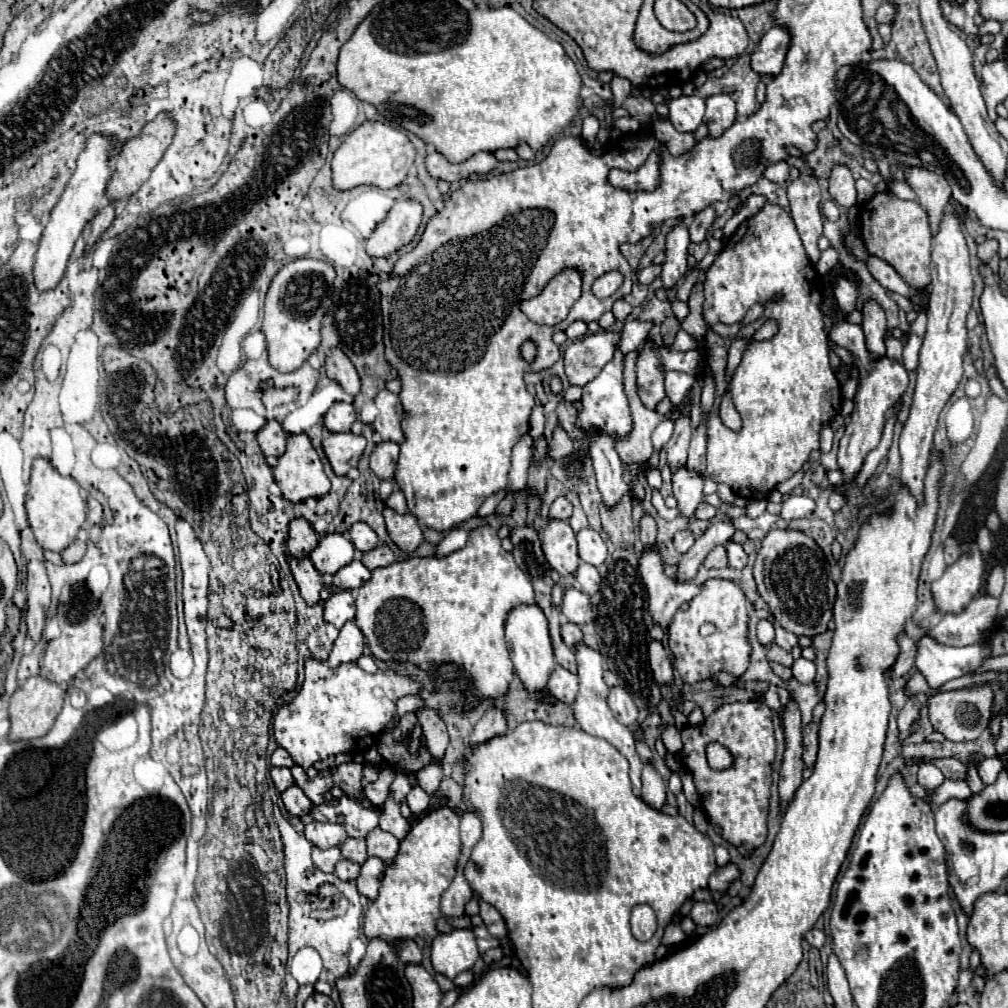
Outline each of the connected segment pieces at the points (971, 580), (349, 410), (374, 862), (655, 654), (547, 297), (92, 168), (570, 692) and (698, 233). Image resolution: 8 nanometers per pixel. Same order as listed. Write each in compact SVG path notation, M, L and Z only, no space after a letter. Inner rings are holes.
M968 551L952 563L940 579L932 583L932 593L940 613L962 611L980 591L986 561L982 551Z
M334 403L324 415L324 427L330 433L350 431L350 425L356 421L356 411L348 403Z
M368 857L368 861L360 869L360 877L356 879L360 895L374 901L378 897L382 875L384 875L384 863L378 857Z
M652 641L648 645L648 661L650 661L656 683L660 685L672 683L672 665L668 661L668 651L660 641Z
M546 289L528 301L520 303L520 309L534 323L556 325L566 319L570 307L580 299L580 289Z
M94 133L94 135L90 135L90 139L86 139L84 149L80 151L78 161L76 161L76 171L70 177L60 201L56 203L56 207L50 213L50 219L44 227L40 247L36 253L36 261L34 261L34 281L36 281L36 287L42 291L48 291L58 285L58 281L62 279L62 273L66 269L68 257L70 257L74 243L80 237L82 229L100 211L100 207L104 207L108 203L106 187L114 173L114 169L110 165L112 141L114 139L110 139L110 135L102 135L102 133Z
M556 665L554 671L548 677L548 695L552 695L554 699L572 705L578 693L578 677L570 671L566 671L564 667Z
M706 207L704 211L696 213L694 215L694 221L692 221L690 229L688 229L690 231L690 241L696 243L696 245L700 245L706 239L706 233L712 227L714 219L716 219L716 213L714 213L712 207Z

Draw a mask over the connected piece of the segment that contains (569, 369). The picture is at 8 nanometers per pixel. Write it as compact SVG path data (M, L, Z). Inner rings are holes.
M600 331L570 343L564 353L564 365L570 385L584 387L614 357L620 343L620 331Z

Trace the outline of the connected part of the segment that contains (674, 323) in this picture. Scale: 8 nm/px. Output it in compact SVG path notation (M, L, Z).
M670 317L670 319L666 319L660 327L662 327L662 337L664 337L664 343L666 343L666 345L672 345L674 335L676 335L676 331L680 329L678 319L676 319L676 317Z

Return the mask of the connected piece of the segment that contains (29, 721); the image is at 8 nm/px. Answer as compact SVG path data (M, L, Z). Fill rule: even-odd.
M38 673L36 677L28 677L18 689L16 693L10 697L10 741L18 741L18 739L36 739L46 735L52 725L56 715L62 709L62 703L65 699L87 699L87 694L81 691L69 691L70 687L74 684L73 679L70 681L62 681L62 683L50 683L42 673Z

